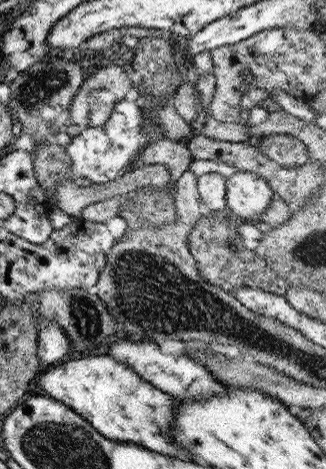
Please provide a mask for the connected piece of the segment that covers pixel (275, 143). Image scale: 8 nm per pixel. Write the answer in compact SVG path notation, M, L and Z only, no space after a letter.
M289 134L263 137L258 149L264 156L284 168L301 169L309 162L306 145Z

